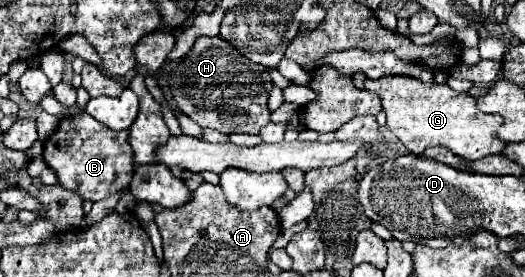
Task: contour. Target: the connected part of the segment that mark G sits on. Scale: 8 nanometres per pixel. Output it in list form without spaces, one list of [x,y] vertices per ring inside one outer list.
[[[386,76],[380,80],[366,80],[364,86],[380,96],[388,116],[388,130],[412,154],[422,154],[428,146],[446,146],[464,160],[480,160],[502,154],[506,148],[506,142],[496,134],[504,122],[502,116],[480,112],[476,108],[476,98],[470,94],[458,94],[448,84],[424,84],[410,76]]]

